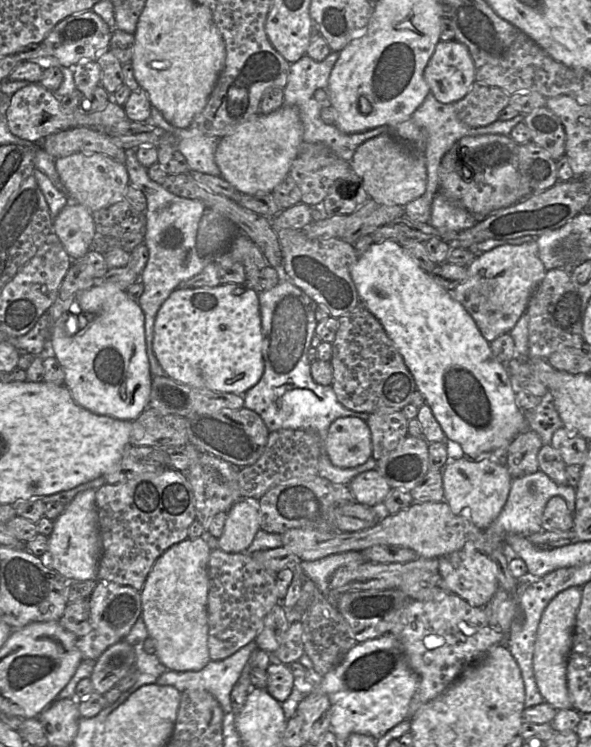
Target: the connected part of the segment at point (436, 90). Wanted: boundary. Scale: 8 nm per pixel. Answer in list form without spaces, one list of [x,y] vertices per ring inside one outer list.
[[[440,40],[424,70],[424,78],[439,102],[463,99],[475,83],[475,65],[467,46],[457,40]]]

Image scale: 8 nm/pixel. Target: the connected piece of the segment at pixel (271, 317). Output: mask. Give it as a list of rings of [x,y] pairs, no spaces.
[[[282,279],[274,288],[258,293],[258,298],[264,371],[259,382],[243,394],[244,408],[256,412],[269,432],[280,429],[314,432],[322,444],[318,476],[334,485],[348,485],[357,475],[375,469],[376,460],[370,457],[364,464],[355,468],[343,469],[334,466],[324,451],[328,429],[338,418],[356,417],[366,421],[370,414],[347,409],[338,401],[332,385],[323,386],[312,379],[307,352],[318,323],[315,318],[318,305],[288,279]]]

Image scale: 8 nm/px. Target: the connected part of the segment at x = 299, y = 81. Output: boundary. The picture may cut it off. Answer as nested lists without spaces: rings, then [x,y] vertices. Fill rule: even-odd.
[[[332,51],[329,53],[329,55],[323,61],[318,62],[318,61],[313,60],[311,57],[309,57],[305,54],[298,61],[294,62],[294,63],[290,63],[287,84],[283,88],[284,89],[283,90],[284,91],[284,104],[297,107],[299,114],[300,114],[302,124],[303,124],[303,140],[304,141],[310,142],[310,143],[322,142],[322,143],[328,145],[332,149],[332,151],[334,152],[334,154],[336,156],[350,162],[355,154],[356,149],[363,142],[365,142],[366,140],[368,140],[370,138],[374,138],[380,134],[387,133],[388,130],[390,129],[390,127],[394,127],[395,125],[379,126],[379,127],[373,128],[371,130],[367,130],[367,131],[360,132],[360,133],[346,134],[346,133],[341,132],[334,124],[326,124],[322,120],[321,110],[323,108],[323,105],[315,99],[314,92],[315,92],[315,90],[322,88],[326,91],[326,93],[328,94],[328,98],[329,98],[329,91],[328,91],[327,86],[329,83],[331,71],[338,59],[338,56],[339,56],[339,52]]]

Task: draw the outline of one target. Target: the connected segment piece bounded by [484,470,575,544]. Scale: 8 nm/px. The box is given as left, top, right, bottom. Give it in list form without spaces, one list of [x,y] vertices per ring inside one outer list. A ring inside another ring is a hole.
[[[541,470],[523,477],[513,478],[507,501],[491,525],[484,530],[488,538],[501,538],[504,544],[504,538],[508,535],[528,536],[540,532],[541,517],[546,503],[553,496],[562,497],[570,512],[574,514],[575,510],[575,488],[570,485],[559,485],[550,479]]]

